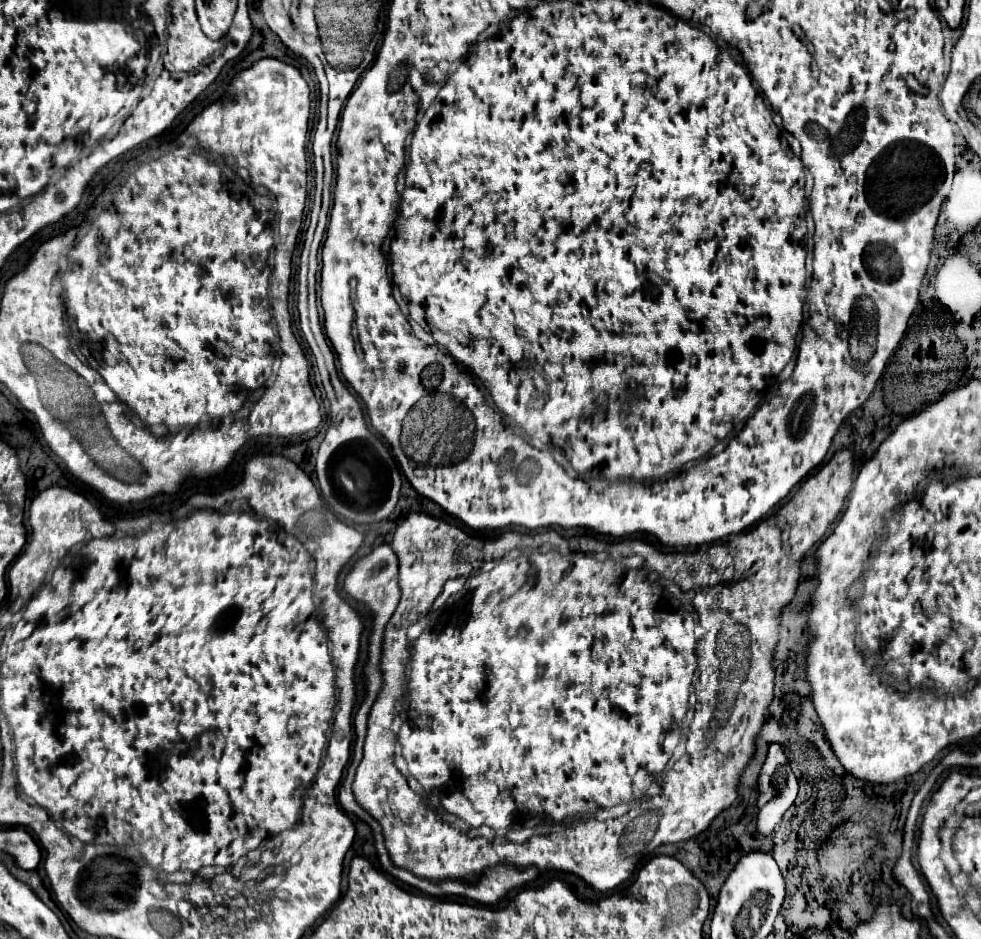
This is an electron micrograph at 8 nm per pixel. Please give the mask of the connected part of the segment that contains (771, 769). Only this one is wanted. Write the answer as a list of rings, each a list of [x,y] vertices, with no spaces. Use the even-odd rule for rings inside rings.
[[[772,744],[768,750],[768,758],[760,770],[758,778],[758,832],[760,834],[770,834],[778,828],[782,814],[792,806],[796,792],[798,792],[798,782],[790,770],[790,764],[786,760],[784,748],[780,744]],[[778,770],[784,772],[782,784],[776,782]]]

